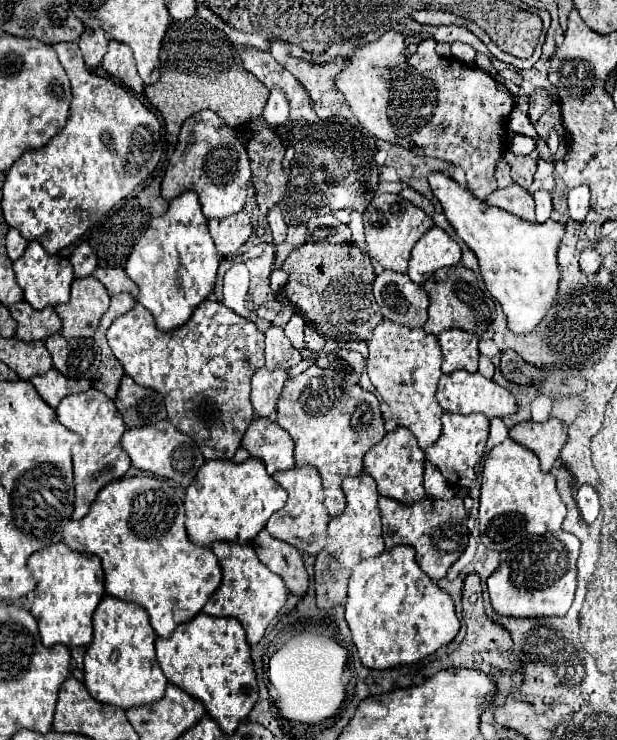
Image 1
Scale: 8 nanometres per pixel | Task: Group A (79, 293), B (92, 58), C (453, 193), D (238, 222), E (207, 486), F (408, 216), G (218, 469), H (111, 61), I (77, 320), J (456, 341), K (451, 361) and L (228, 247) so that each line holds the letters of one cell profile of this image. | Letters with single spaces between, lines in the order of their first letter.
A I
B
C
D L
E G
F
H
J K

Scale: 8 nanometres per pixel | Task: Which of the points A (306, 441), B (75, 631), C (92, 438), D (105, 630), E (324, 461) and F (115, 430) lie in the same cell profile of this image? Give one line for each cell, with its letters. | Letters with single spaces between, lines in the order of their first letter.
A E
B
C F
D

